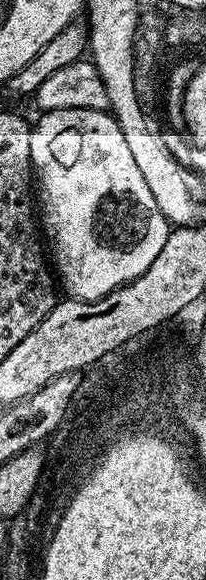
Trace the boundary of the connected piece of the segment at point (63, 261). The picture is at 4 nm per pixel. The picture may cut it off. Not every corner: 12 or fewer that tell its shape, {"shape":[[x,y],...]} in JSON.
{"shape":[[108,111],[31,128],[39,224],[76,300],[143,275],[171,225]]}

